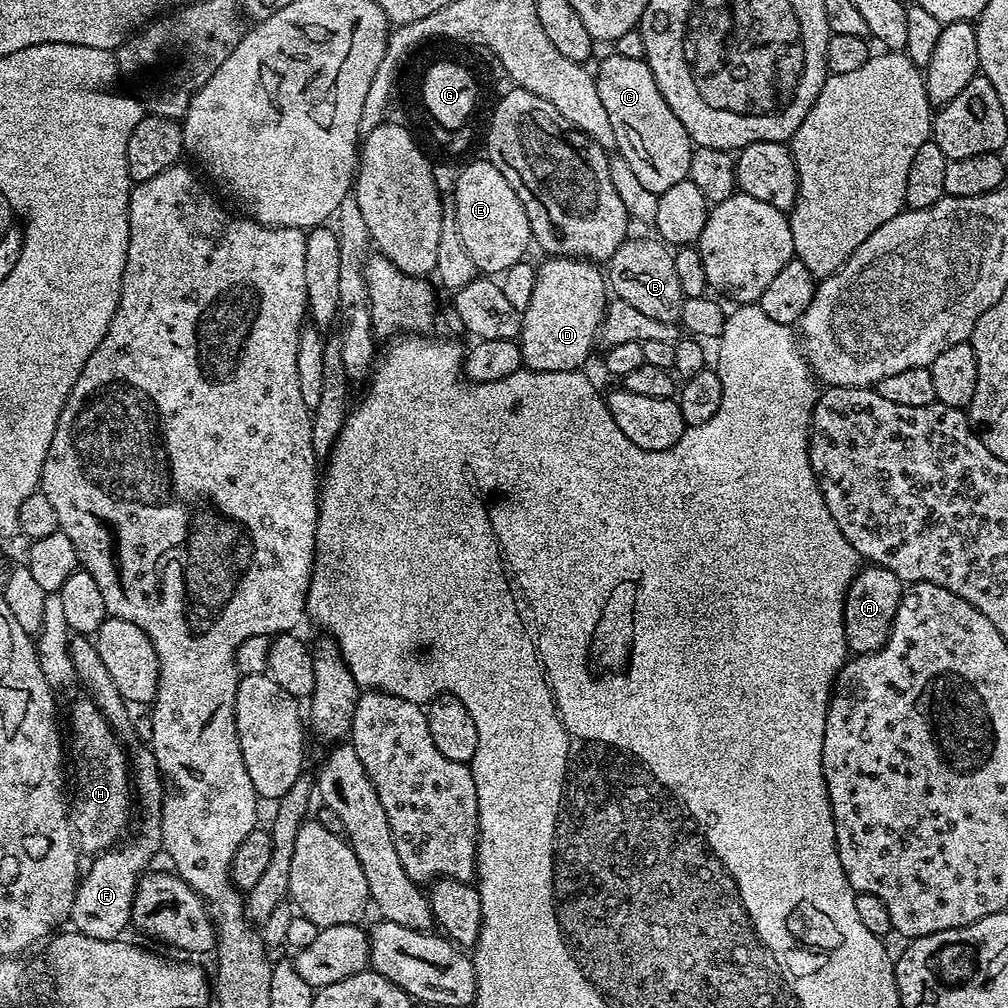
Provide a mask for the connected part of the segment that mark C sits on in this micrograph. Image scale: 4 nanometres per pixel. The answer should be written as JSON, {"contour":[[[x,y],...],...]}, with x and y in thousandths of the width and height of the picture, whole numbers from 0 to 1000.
{"contour":[[[605,54],[596,62],[595,68],[590,68],[589,74],[597,105],[601,105],[605,125],[609,125],[610,150],[625,161],[637,185],[654,192],[665,188],[669,181],[682,179],[688,144],[681,133],[681,125],[677,125],[669,109],[661,105],[661,97],[657,97],[657,89],[653,89],[653,81],[649,81],[643,61]]]}

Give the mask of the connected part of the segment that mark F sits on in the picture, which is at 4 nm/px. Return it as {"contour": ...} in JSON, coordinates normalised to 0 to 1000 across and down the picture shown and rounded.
{"contour":[[[150,741],[130,743],[129,773],[134,789],[137,791],[137,817],[139,813],[139,829],[132,833],[123,831],[105,845],[94,848],[89,861],[84,862],[80,873],[76,876],[73,894],[70,895],[68,918],[70,922],[87,931],[109,934],[118,932],[128,920],[131,911],[132,887],[136,875],[142,865],[161,841],[159,831],[159,809],[163,803],[165,774],[161,769],[157,756],[153,752]]]}

